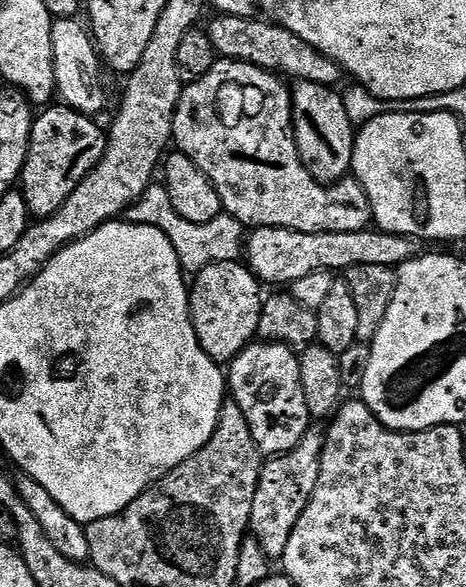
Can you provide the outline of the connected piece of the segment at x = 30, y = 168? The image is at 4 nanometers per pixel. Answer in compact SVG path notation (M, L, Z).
M68 105L57 106L46 106L42 110L45 112L42 115L40 112L34 118L31 137L29 138L29 152L21 170L19 190L25 197L30 216L33 217L53 215L59 209L63 209L67 197L71 197L71 193L75 193L77 186L93 172L95 165L105 155L105 150L109 144L106 128L104 126L101 128L94 116L79 113L74 107Z

